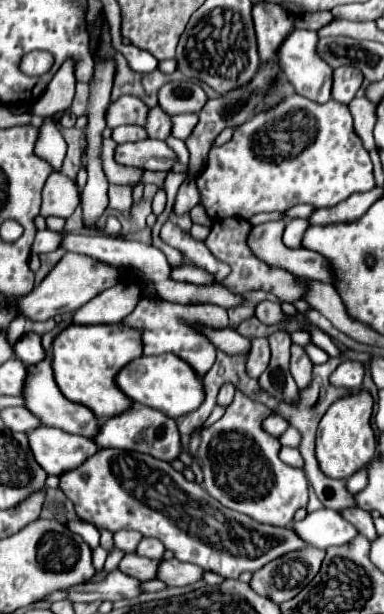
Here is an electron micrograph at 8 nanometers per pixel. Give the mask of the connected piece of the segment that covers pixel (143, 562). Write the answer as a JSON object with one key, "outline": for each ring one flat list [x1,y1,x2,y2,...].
{"outline":[[126,553,124,559,120,561,118,569,130,577,136,577,138,581,148,581,148,579,156,579,156,567,160,561,152,561,146,557,140,557,136,553]]}

